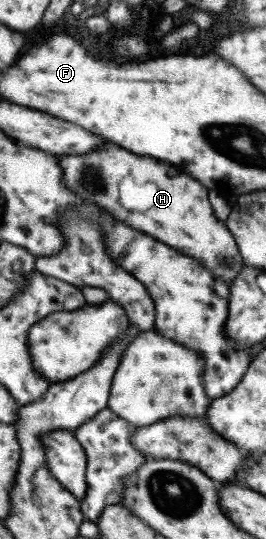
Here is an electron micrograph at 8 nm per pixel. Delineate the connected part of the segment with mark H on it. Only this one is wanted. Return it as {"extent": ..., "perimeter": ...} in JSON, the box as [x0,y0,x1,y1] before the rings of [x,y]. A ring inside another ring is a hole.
{"extent":[61,144,246,282],"perimeter":[[[111,144],[105,150],[95,150],[91,154],[63,156],[61,166],[65,170],[65,182],[81,198],[93,198],[91,202],[97,202],[101,208],[115,214],[121,222],[125,222],[141,232],[153,234],[161,242],[179,250],[181,254],[199,260],[217,278],[225,278],[227,282],[232,282],[246,268],[246,262],[240,253],[236,238],[226,223],[216,215],[210,201],[210,189],[198,182],[185,167],[171,163],[165,164],[158,158],[137,156],[137,154],[133,154],[133,151],[121,148],[117,144]]]}

